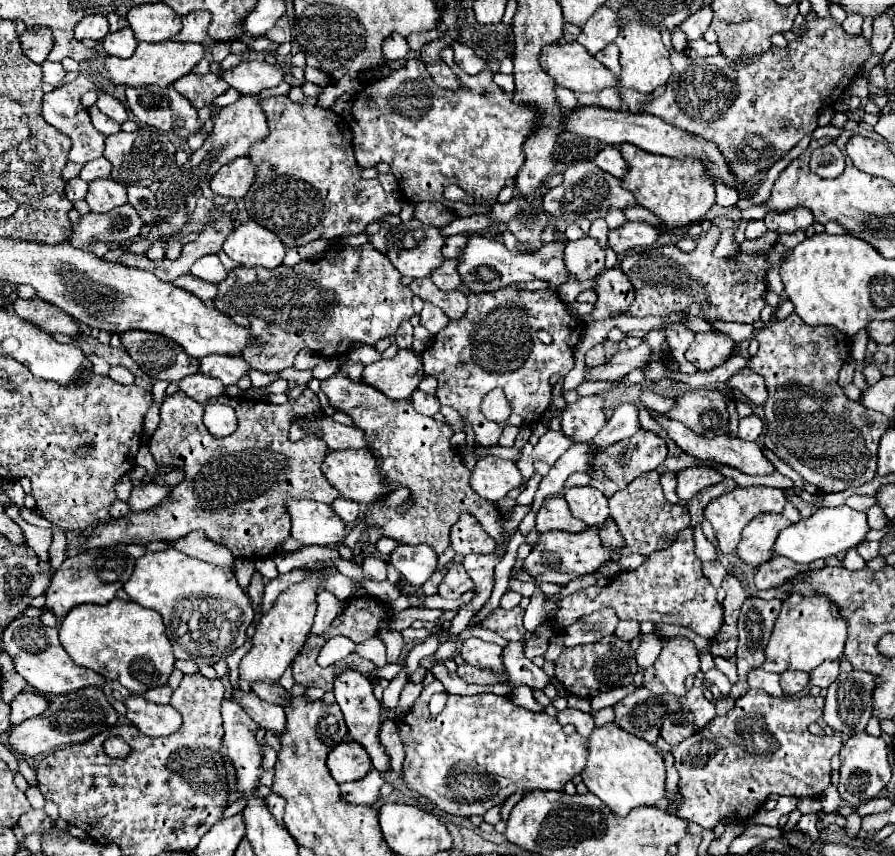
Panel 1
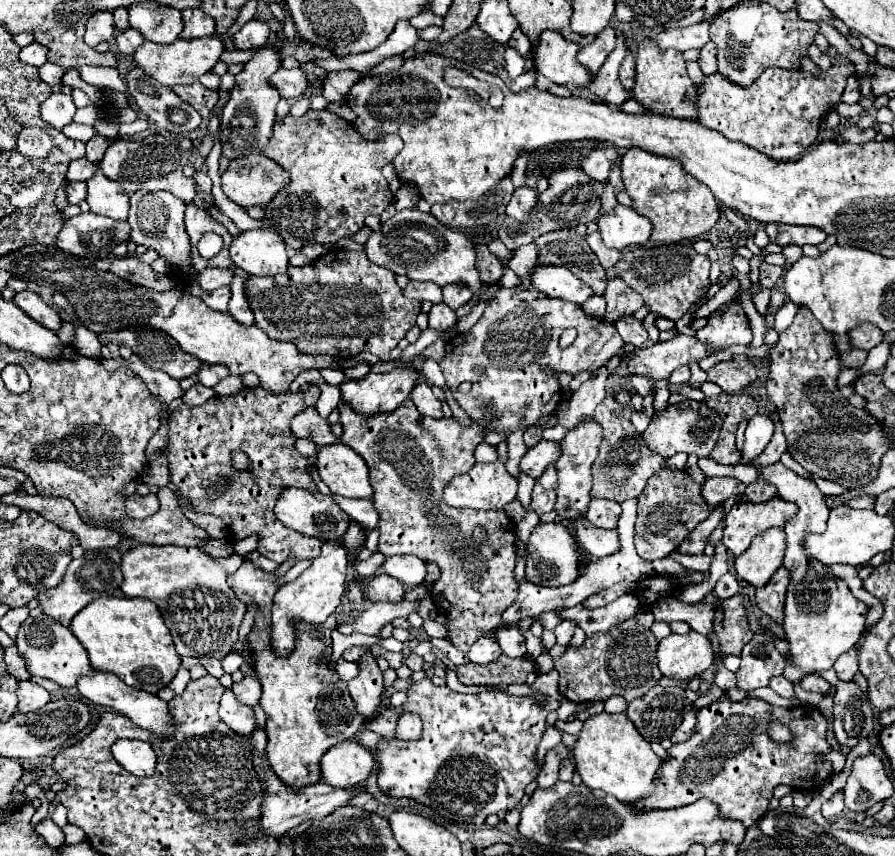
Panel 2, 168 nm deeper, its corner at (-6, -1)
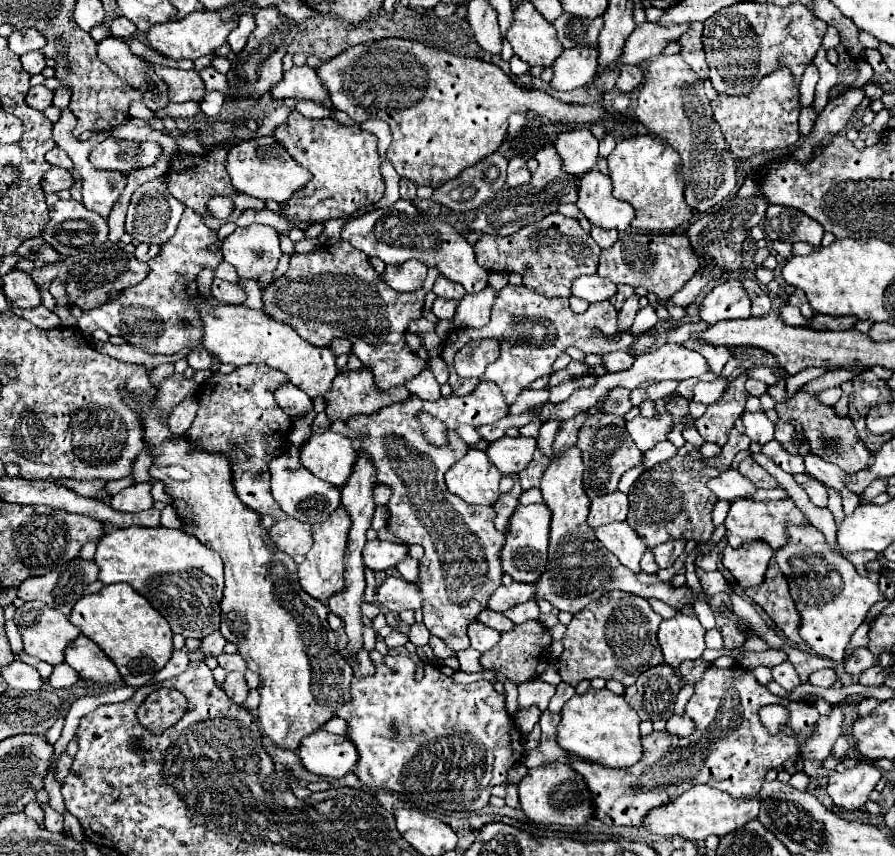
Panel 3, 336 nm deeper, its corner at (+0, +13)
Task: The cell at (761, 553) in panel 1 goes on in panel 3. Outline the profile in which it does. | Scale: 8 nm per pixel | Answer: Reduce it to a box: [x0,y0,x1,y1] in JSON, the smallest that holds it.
[723,541,773,589]

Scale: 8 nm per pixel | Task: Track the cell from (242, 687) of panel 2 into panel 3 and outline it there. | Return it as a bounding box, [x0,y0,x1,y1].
[217,653,247,671]

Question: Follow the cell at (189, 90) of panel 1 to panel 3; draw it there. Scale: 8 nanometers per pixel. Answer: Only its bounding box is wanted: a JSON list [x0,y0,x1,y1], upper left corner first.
[153,65,205,103]

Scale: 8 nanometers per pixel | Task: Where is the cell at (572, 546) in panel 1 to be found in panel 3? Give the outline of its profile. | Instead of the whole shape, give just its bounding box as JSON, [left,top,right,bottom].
[501,503,551,583]

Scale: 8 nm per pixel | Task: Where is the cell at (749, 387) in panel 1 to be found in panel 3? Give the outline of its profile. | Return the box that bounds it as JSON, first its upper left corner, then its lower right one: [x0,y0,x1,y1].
[683,339,731,373]

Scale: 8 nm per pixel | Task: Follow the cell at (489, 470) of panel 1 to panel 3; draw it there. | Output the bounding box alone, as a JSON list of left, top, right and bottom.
[445,449,503,505]

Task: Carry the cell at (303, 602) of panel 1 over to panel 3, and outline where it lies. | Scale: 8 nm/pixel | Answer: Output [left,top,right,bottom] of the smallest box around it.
[299,505,349,601]

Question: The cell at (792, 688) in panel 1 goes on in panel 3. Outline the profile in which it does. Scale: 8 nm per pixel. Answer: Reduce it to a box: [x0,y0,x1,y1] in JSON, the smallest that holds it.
[809,669,837,687]

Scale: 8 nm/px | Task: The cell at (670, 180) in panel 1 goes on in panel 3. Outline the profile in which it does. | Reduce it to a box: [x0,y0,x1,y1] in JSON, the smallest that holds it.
[607,135,693,233]

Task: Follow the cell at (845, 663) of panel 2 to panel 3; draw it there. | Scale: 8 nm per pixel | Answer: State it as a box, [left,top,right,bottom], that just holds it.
[843,649,877,675]

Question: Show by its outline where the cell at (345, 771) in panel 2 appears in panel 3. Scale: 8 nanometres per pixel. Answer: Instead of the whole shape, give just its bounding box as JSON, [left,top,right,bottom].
[299,729,359,779]

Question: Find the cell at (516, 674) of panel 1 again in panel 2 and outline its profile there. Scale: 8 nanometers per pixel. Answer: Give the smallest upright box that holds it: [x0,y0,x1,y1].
[495,627,527,659]

